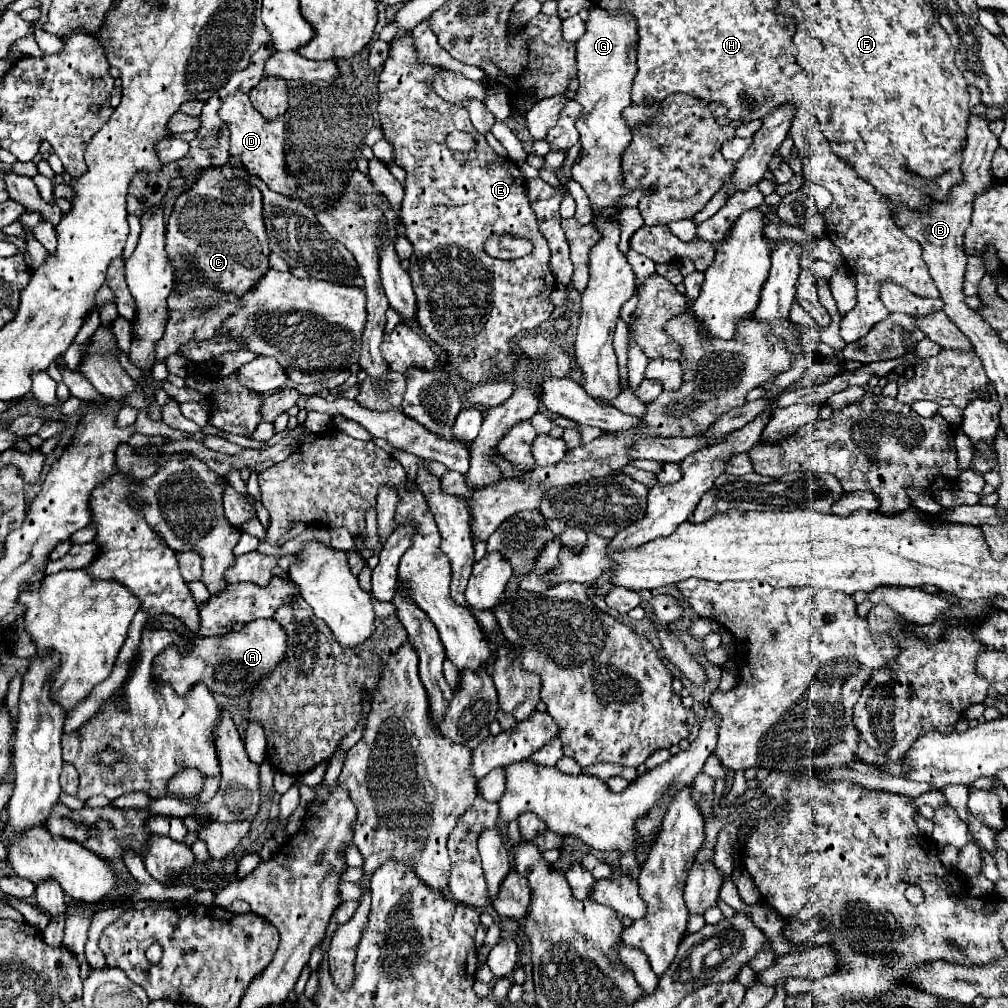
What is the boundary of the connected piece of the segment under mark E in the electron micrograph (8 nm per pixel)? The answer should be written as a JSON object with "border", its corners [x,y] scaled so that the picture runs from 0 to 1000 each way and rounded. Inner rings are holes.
{"border":[[[405,32],[403,36],[391,40],[387,44],[387,56],[385,60],[381,62],[381,67],[377,71],[377,81],[375,81],[375,89],[377,89],[377,103],[375,103],[375,111],[377,111],[377,121],[379,121],[379,129],[381,129],[381,135],[383,139],[389,141],[391,145],[391,157],[393,157],[393,163],[399,165],[403,169],[403,181],[401,181],[401,198],[399,198],[399,208],[397,208],[397,214],[399,214],[399,220],[403,222],[403,236],[409,240],[411,244],[411,252],[407,254],[407,276],[409,276],[409,284],[411,284],[411,290],[413,290],[413,300],[415,300],[415,319],[417,323],[421,325],[421,329],[438,345],[442,347],[444,351],[444,359],[454,367],[454,371],[466,379],[466,381],[474,381],[478,377],[484,377],[484,375],[490,375],[490,373],[498,373],[498,371],[504,371],[510,367],[510,361],[514,357],[514,351],[508,349],[510,345],[510,335],[512,331],[520,331],[520,329],[526,329],[530,327],[532,323],[536,323],[540,317],[544,317],[544,313],[548,312],[550,308],[550,302],[546,298],[546,290],[550,288],[552,284],[552,278],[548,274],[548,268],[546,268],[546,250],[544,250],[544,242],[538,234],[538,230],[534,228],[534,218],[526,206],[526,198],[520,190],[520,175],[518,171],[514,169],[514,165],[508,161],[508,159],[502,159],[502,157],[496,157],[482,141],[482,137],[474,131],[470,131],[470,125],[466,123],[466,115],[462,111],[462,107],[458,105],[450,105],[442,99],[438,99],[431,87],[429,87],[429,81],[431,81],[431,71],[435,71],[435,67],[438,65],[429,65],[429,63],[423,63],[423,62],[417,62],[415,60],[415,52],[411,48],[411,38],[409,38],[409,32]],[[448,129],[460,129],[464,133],[468,133],[468,137],[472,139],[472,147],[468,147],[466,151],[450,151],[442,145],[442,135],[448,131]],[[496,230],[504,230],[504,232],[514,232],[514,234],[520,234],[520,236],[526,236],[530,240],[530,250],[526,254],[520,254],[516,258],[492,258],[492,256],[486,256],[482,250],[480,250],[480,238],[488,232],[496,232]]]}

